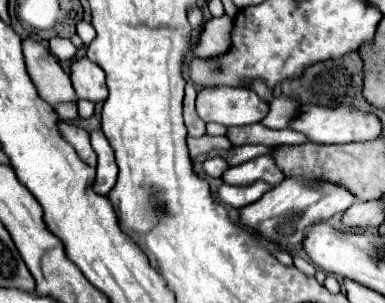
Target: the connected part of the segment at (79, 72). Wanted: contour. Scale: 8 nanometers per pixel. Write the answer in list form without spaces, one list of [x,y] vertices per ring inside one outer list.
[[[80,58],[72,62],[70,68],[70,78],[74,84],[74,90],[80,98],[90,100],[90,102],[104,102],[108,96],[108,88],[106,88],[106,76],[104,70],[90,62],[88,58]]]

